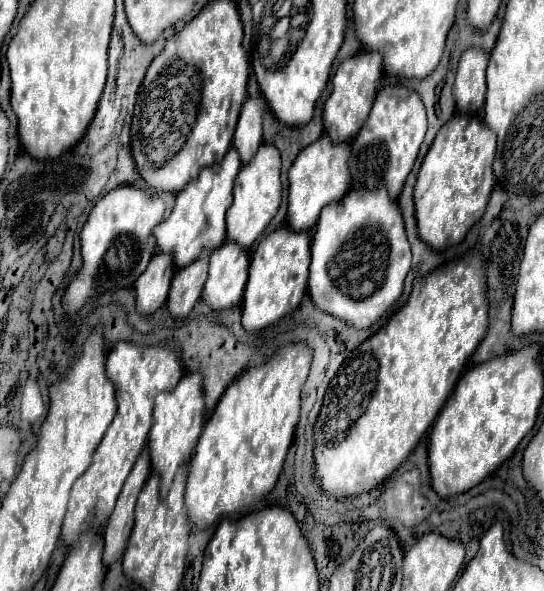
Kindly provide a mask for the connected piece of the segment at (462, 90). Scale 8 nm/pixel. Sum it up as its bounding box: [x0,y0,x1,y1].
[453,47,489,113]

